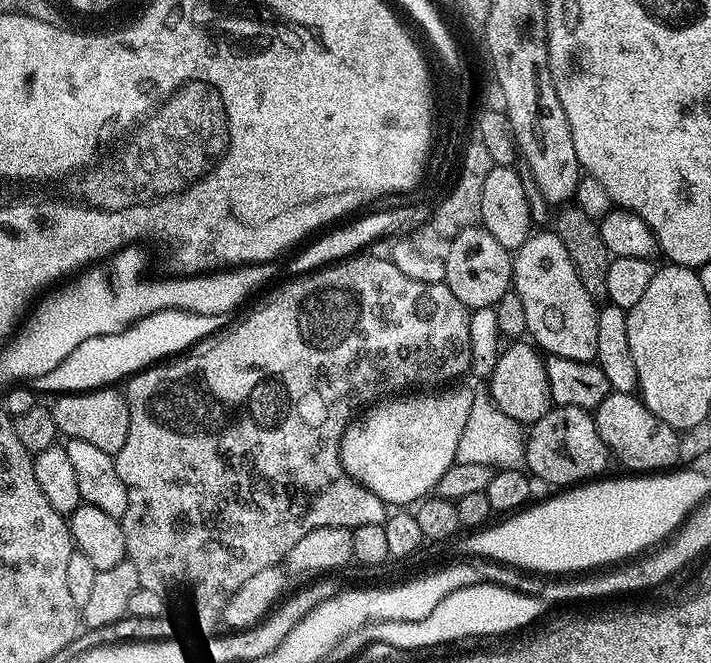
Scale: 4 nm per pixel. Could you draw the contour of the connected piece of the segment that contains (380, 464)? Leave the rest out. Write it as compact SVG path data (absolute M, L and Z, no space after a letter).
M460 386L424 390L421 396L396 394L371 405L363 415L352 421L342 438L340 457L344 469L389 506L412 506L425 499L439 485L442 474L446 474L446 470L450 470L450 466L456 463L458 441L462 438L466 418L470 416L473 389L456 387Z

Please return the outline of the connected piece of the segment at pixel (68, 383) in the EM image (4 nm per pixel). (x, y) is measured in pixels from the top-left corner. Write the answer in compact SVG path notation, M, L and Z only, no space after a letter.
M176 308L155 312L144 316L118 335L100 335L98 338L87 339L73 353L68 354L54 370L32 380L30 386L38 394L63 394L92 391L95 388L116 384L120 379L123 381L153 364L186 352L198 341L227 327L230 322L228 319L230 318L227 313L198 315Z

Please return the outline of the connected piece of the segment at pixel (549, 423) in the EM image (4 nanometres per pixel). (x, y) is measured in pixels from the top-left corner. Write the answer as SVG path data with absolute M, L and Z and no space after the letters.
M553 406L548 409L546 415L538 418L536 424L531 425L526 432L526 443L524 446L524 458L526 468L537 481L545 480L548 484L564 484L560 486L576 486L581 482L592 482L603 477L608 468L610 453L607 446L602 442L598 434L596 417L587 408L575 408L566 406L565 408Z

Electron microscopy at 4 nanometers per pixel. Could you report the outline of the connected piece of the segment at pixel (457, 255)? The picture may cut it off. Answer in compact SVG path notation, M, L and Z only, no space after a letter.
M483 226L462 230L448 240L444 283L452 291L454 298L458 298L458 302L462 302L469 310L493 307L500 301L502 294L512 288L512 256L509 249L504 248L502 242L498 242L498 238L494 238L494 234L490 234Z

